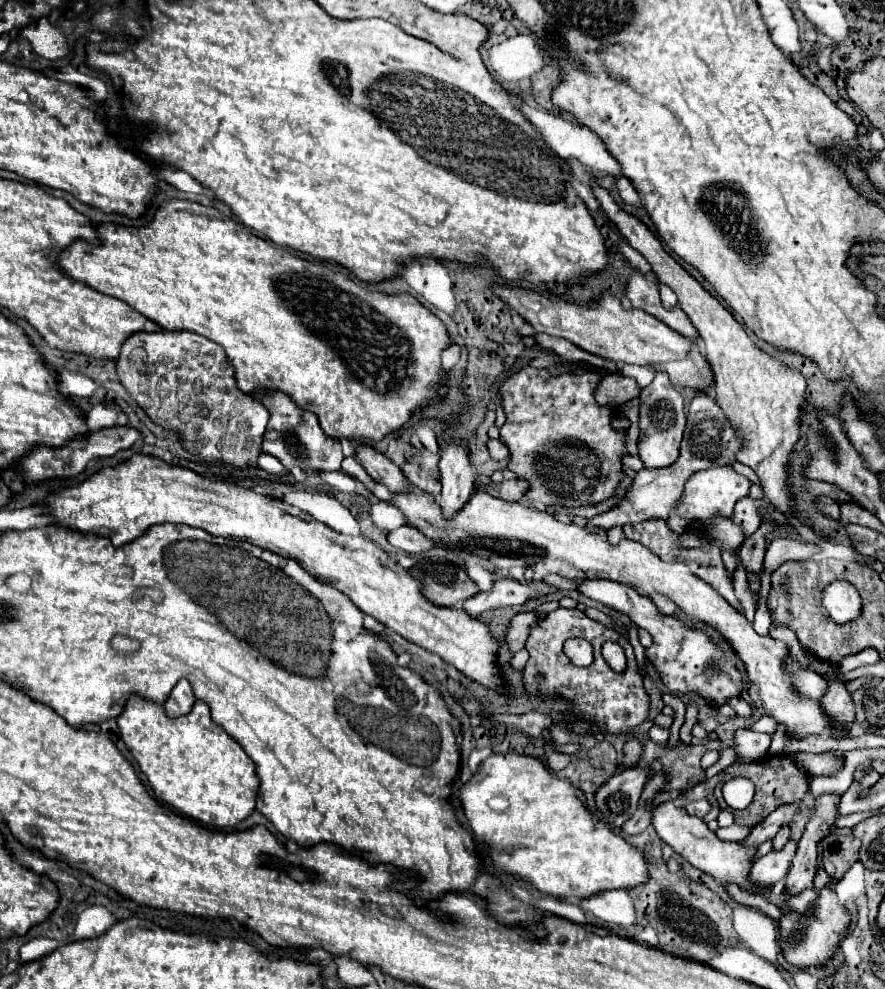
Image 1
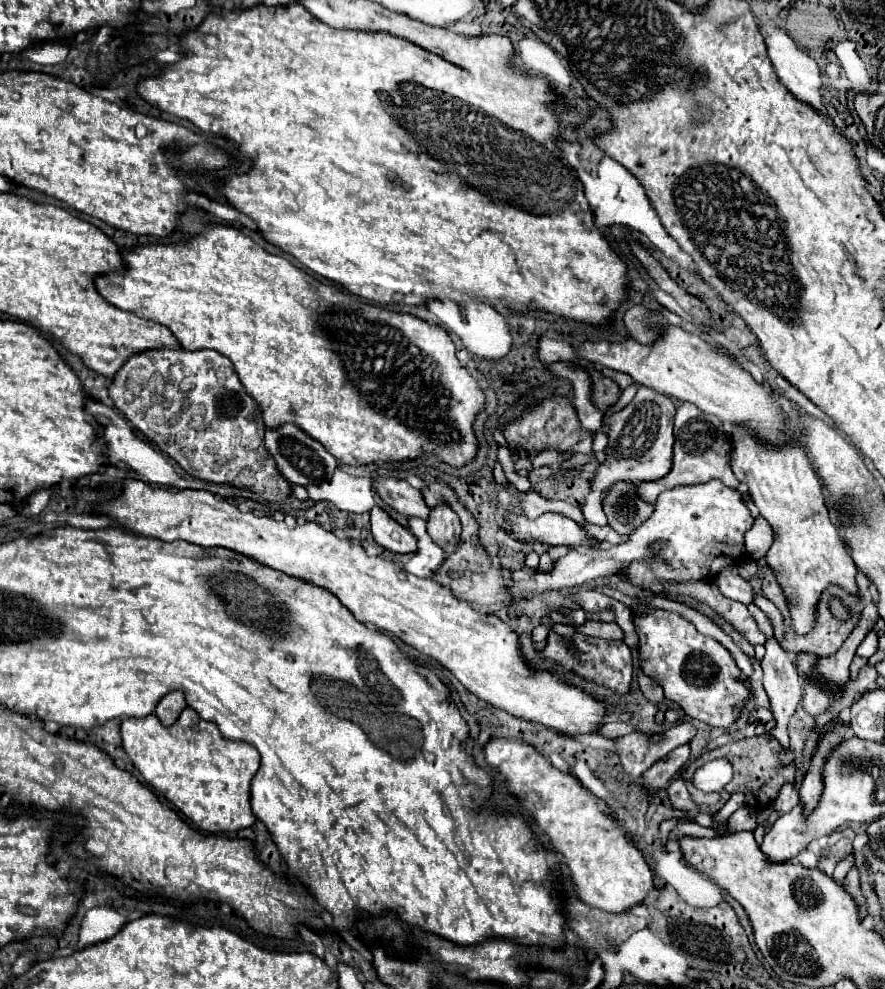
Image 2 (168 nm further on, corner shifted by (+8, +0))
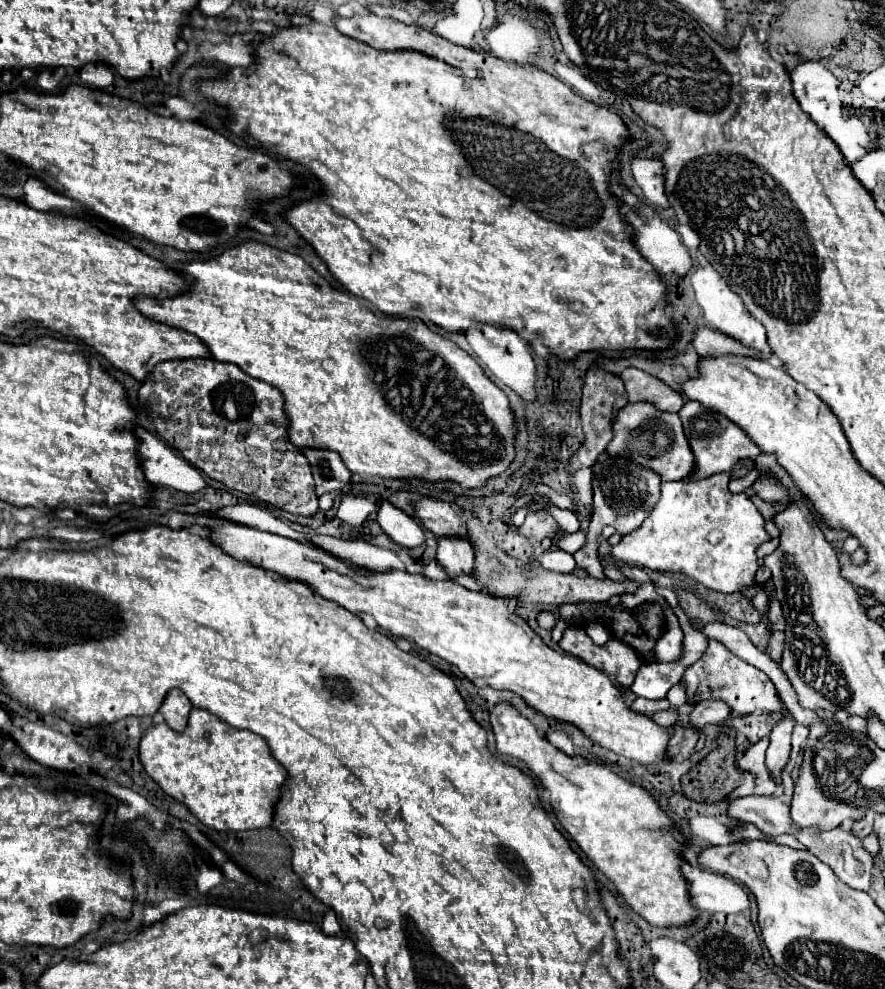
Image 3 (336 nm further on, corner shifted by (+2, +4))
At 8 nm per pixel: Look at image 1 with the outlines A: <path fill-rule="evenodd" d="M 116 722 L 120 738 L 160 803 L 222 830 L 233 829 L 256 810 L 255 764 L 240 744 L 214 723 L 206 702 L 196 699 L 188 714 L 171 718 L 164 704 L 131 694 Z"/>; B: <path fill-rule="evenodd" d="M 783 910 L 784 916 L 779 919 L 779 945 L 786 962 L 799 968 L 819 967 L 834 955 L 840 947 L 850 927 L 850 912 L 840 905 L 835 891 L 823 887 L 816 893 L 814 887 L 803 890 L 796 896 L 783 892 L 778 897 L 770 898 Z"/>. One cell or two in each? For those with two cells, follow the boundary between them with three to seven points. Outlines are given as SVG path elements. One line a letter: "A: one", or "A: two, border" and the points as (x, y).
A: one
B: one

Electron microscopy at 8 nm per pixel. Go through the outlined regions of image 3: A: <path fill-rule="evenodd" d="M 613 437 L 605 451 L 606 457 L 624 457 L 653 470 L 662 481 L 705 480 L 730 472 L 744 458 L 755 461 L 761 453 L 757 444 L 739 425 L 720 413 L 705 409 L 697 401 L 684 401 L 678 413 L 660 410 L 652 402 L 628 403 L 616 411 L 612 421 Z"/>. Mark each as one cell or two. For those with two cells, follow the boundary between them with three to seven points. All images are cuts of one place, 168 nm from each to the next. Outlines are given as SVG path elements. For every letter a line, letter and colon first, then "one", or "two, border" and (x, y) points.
A: two, border (678, 413), (684, 435), (694, 457), (692, 470), (685, 478)

